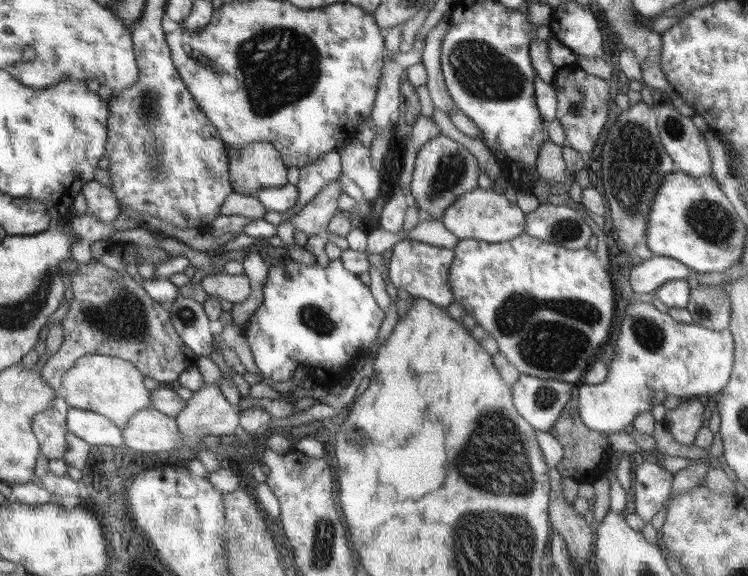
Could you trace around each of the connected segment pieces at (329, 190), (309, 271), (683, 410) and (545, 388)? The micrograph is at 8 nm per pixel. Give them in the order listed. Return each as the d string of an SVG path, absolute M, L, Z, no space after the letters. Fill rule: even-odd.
M340 176L334 182L324 185L319 194L310 200L300 213L290 217L294 228L308 236L326 231L330 219L340 212L338 198L343 194L346 182L346 178Z
M341 259L331 260L326 268L318 263L307 266L296 261L271 266L262 287L262 294L262 304L244 325L244 336L262 376L276 382L290 380L294 368L303 364L316 384L324 386L330 376L338 378L338 384L341 384L340 378L344 378L344 374L348 372L351 358L358 356L366 346L376 340L380 324L384 320L384 312L374 295L370 294L370 288L362 284L358 276L348 272L342 266Z
M686 400L678 408L666 410L662 422L678 442L689 446L704 427L704 406L696 400Z
M521 374L513 385L513 402L518 414L535 429L550 432L566 402L572 399L575 383Z

